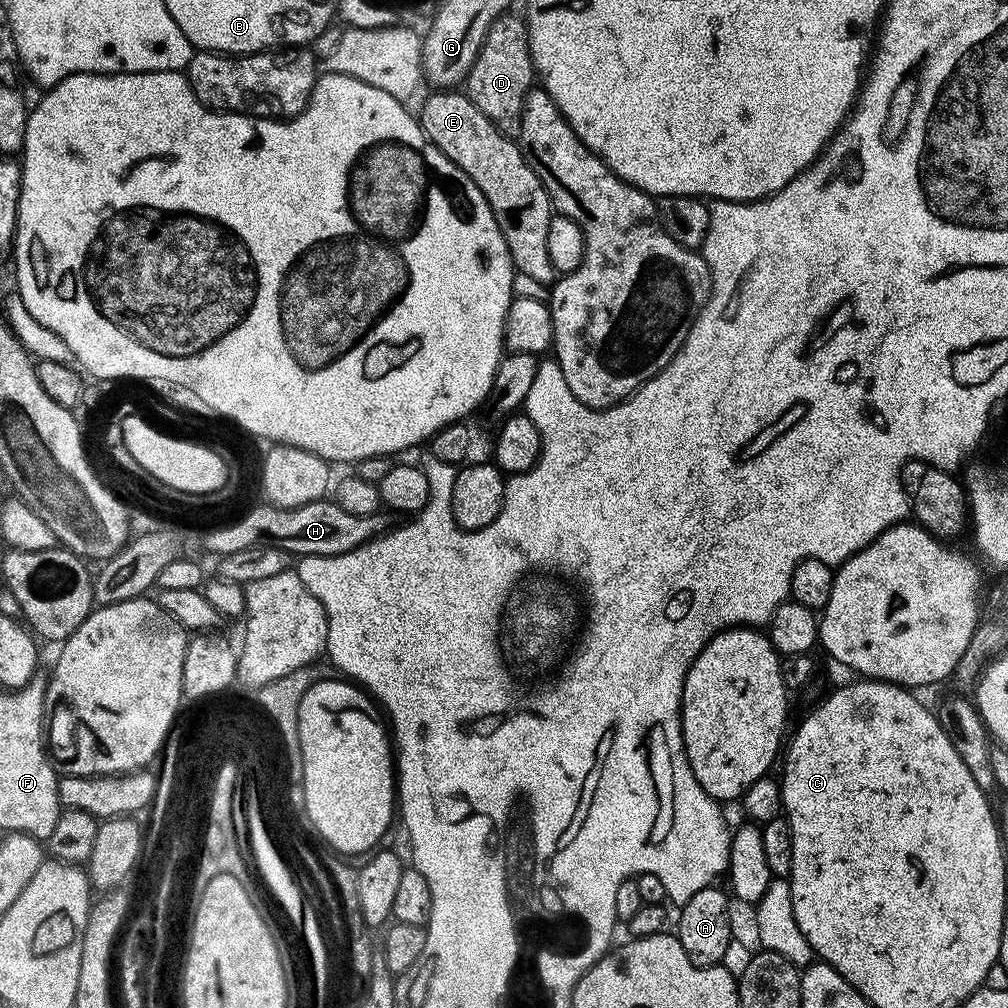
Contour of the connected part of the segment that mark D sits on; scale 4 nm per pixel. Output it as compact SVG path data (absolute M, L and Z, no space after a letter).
M512 15L499 16L490 26L484 44L480 47L478 58L468 72L466 95L472 99L474 106L478 106L478 110L482 110L482 114L486 114L486 118L490 118L490 122L494 122L494 126L503 136L516 138L519 137L522 130L524 99L534 86L534 69L532 67L530 46L528 45L528 25L521 17L519 20L518 17Z

